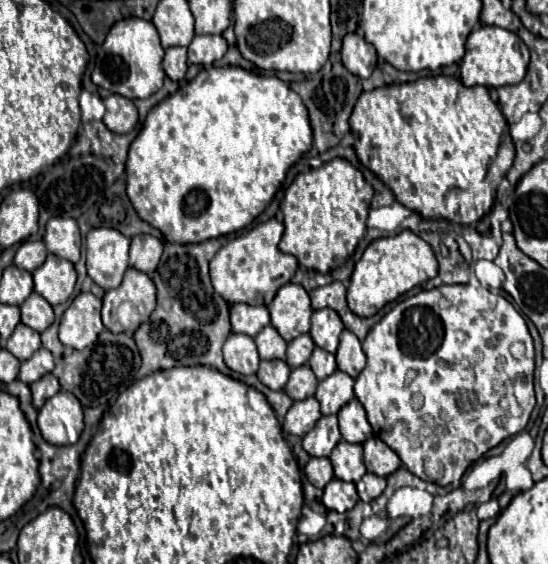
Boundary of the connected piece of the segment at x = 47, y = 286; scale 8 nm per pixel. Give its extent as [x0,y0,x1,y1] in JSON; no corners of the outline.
[32,254,76,306]

